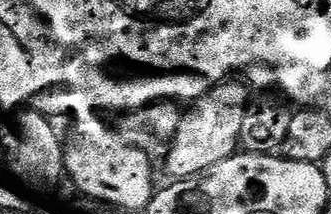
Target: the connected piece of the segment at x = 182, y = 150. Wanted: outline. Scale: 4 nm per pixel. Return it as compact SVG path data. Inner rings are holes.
M239 80L218 82L209 92L190 103L181 120L181 128L177 128L177 136L165 150L167 170L172 179L191 177L233 156L240 149L241 128L249 105L246 89L248 87Z

